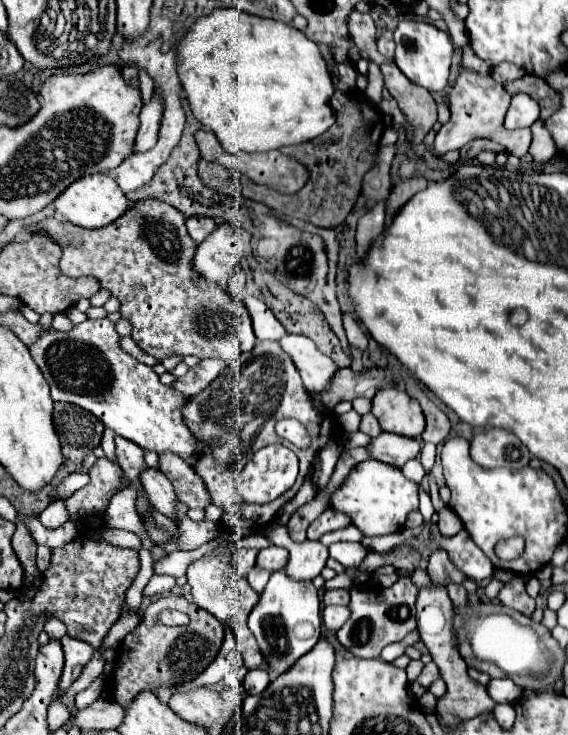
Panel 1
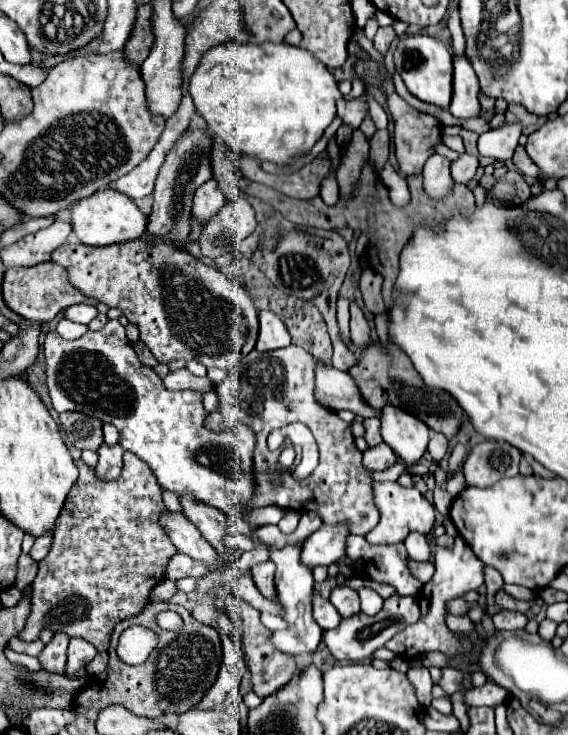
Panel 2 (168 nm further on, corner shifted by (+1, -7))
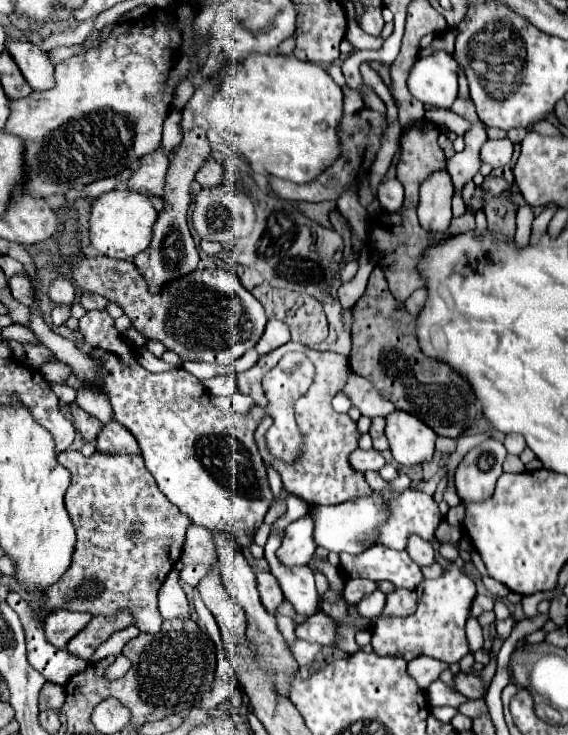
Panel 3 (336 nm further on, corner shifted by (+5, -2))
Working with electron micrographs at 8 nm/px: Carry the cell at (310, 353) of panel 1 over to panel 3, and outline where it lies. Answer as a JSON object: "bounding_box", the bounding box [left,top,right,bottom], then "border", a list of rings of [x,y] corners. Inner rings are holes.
{"bounding_box":[343,373,395,417],"border":[[[349,373],[343,393],[351,399],[353,407],[357,407],[365,417],[387,417],[395,409],[391,401],[383,401],[383,397],[373,389],[367,379],[355,373]]]}

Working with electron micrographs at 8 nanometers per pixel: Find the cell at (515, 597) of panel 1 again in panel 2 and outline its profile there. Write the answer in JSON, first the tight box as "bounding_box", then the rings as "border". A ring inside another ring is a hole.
{"bounding_box":[493,610,527,632],"border":[[[503,610],[503,612],[499,612],[499,614],[493,616],[493,624],[495,624],[497,630],[509,630],[509,632],[515,632],[515,630],[525,628],[527,618],[525,618],[525,614],[521,614],[521,612]]]}

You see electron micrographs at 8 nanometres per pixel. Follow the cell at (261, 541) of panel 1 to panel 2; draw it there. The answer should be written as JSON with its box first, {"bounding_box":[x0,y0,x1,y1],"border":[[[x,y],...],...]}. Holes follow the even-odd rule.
{"bounding_box":[270,544,321,656],"border":[[[301,544],[295,546],[285,546],[281,550],[270,551],[270,559],[277,566],[277,574],[275,574],[275,586],[277,586],[277,594],[279,594],[279,604],[283,606],[283,618],[289,622],[287,630],[281,632],[273,632],[273,646],[285,654],[297,656],[297,654],[305,654],[305,652],[313,652],[317,648],[317,644],[321,642],[321,628],[319,624],[313,620],[311,616],[311,592],[313,592],[313,574],[309,568],[301,566]]]}

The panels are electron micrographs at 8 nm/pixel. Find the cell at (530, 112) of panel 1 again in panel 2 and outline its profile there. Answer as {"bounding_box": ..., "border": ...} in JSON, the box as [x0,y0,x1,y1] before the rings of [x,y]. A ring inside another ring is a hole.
{"bounding_box":[479,124,521,162],"border":[[[503,124],[495,130],[489,130],[479,136],[479,154],[493,160],[509,162],[517,148],[519,136],[521,124]]]}

